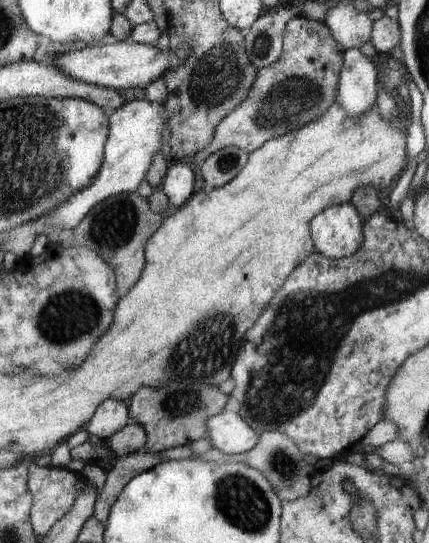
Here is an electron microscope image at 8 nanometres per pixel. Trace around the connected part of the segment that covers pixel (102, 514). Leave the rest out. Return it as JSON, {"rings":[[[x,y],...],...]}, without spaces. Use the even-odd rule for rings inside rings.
{"rings":[[[144,450],[137,451],[127,457],[114,459],[113,467],[107,471],[107,479],[102,492],[96,499],[93,510],[94,518],[105,525],[108,516],[110,516],[112,504],[118,500],[118,496],[126,488],[126,484],[142,472],[152,470],[161,462],[162,454],[160,452],[152,453]]]}

